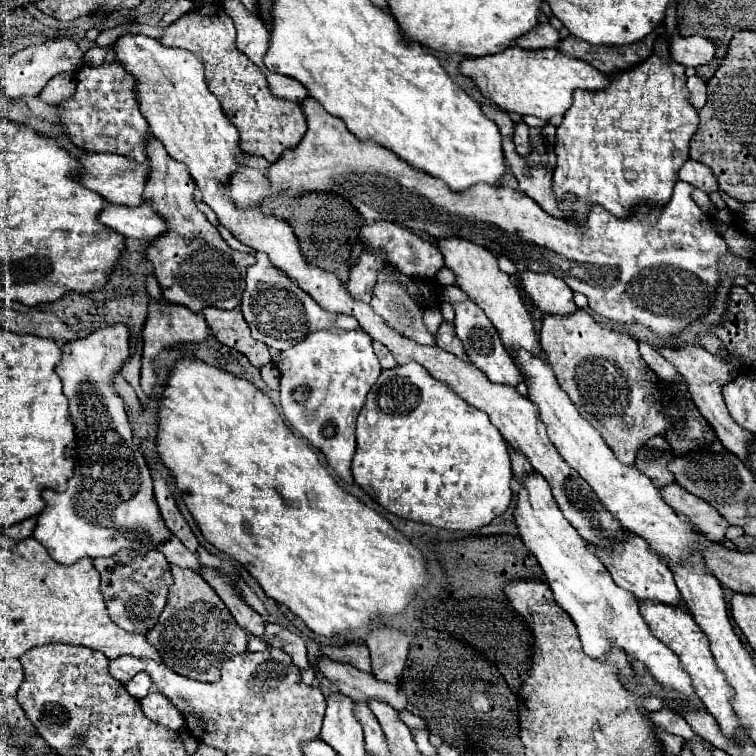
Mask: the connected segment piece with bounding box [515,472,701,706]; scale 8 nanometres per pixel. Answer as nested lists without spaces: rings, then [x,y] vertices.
[[[529,472],[521,482],[521,488],[517,492],[515,524],[519,528],[519,538],[537,556],[545,580],[553,590],[555,602],[573,618],[585,654],[589,654],[591,658],[603,658],[609,646],[615,644],[627,652],[629,660],[641,660],[659,684],[685,694],[697,706],[701,704],[691,686],[691,678],[681,668],[677,656],[651,634],[649,626],[639,614],[639,606],[633,594],[619,588],[601,560],[587,550],[585,540],[565,520],[559,506],[555,504],[547,480],[541,478],[539,472]]]

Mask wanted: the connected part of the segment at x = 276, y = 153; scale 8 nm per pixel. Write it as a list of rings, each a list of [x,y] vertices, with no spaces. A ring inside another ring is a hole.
[[[221,4],[203,6],[181,16],[165,30],[161,42],[165,46],[189,50],[203,62],[207,86],[217,96],[229,122],[237,128],[243,152],[277,162],[283,150],[295,148],[301,142],[307,132],[301,104],[271,94],[263,72],[235,48],[235,26]]]

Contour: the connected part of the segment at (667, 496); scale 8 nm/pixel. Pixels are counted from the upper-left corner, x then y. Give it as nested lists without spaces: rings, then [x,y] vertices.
[[[675,482],[663,486],[661,496],[667,504],[675,508],[675,512],[687,516],[689,522],[709,540],[721,542],[725,538],[725,530],[729,528],[727,520],[721,514],[717,514],[717,510],[713,510],[713,506],[709,506],[705,500],[685,492]]]

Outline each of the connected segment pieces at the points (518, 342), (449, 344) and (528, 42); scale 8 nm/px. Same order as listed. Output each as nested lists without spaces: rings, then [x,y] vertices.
[[[445,236],[445,240],[437,240],[437,248],[445,256],[445,268],[453,270],[455,284],[487,314],[487,318],[497,328],[505,348],[513,354],[515,348],[521,346],[529,350],[533,356],[547,360],[537,340],[533,320],[529,318],[529,312],[521,300],[519,288],[515,286],[515,280],[511,280],[509,274],[499,270],[497,258],[487,248],[481,248],[479,244],[473,244],[471,240],[457,240],[457,236],[451,236],[451,238]]]
[[[443,322],[439,326],[439,330],[437,330],[437,346],[443,348],[443,350],[447,350],[447,352],[451,352],[451,354],[457,354],[457,358],[463,358],[463,360],[467,360],[471,364],[471,360],[465,356],[461,340],[455,334],[453,322]]]
[[[537,24],[529,34],[523,34],[515,40],[517,46],[535,50],[535,48],[555,48],[559,42],[559,32],[551,24]]]

